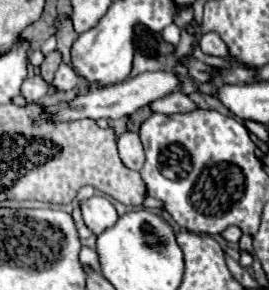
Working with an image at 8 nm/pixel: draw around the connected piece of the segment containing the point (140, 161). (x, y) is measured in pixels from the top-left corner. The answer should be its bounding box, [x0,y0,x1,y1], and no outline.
[118,131,144,171]

